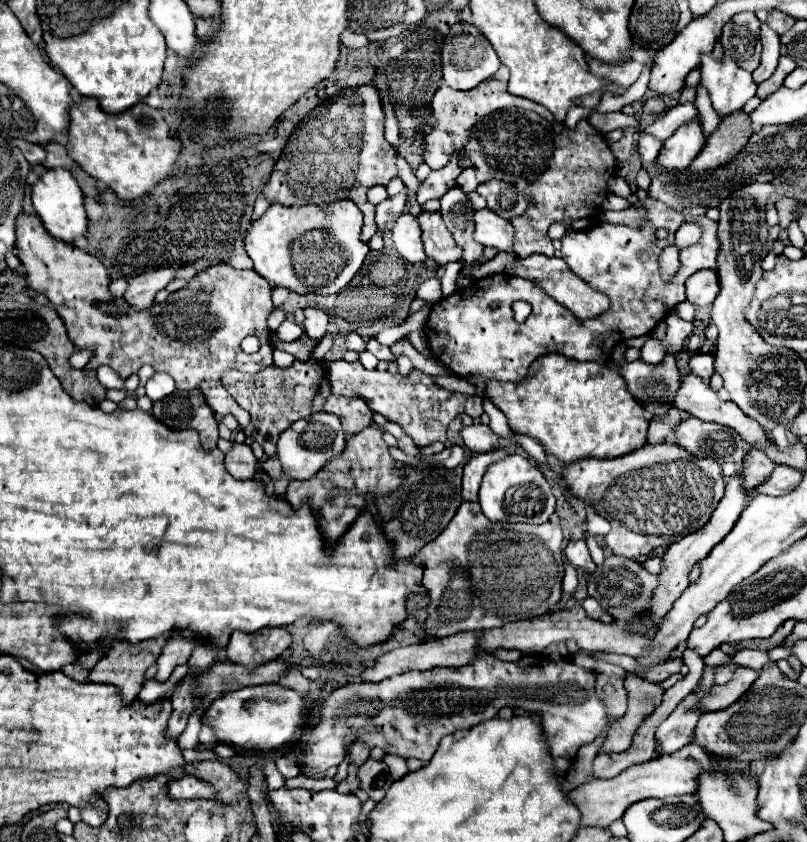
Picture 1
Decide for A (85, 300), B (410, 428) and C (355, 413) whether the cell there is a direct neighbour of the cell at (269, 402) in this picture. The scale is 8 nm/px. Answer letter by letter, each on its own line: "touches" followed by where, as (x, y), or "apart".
A: touches (234, 397)
B: touches (328, 378)
C: touches (325, 401)

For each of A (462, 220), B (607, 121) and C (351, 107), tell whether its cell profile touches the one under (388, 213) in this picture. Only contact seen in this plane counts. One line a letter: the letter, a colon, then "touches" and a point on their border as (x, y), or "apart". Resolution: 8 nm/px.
A: apart
B: apart
C: touches (374, 218)

